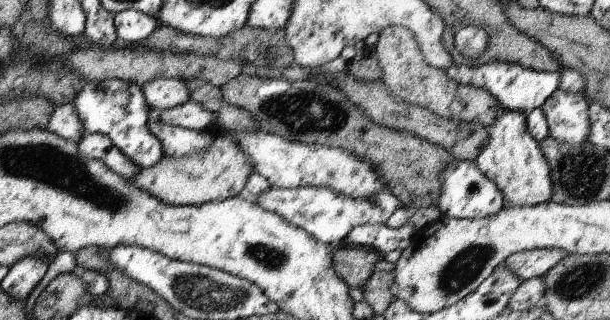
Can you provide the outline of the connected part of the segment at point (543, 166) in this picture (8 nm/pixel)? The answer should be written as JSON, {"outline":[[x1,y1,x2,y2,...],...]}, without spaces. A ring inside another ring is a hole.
{"outline":[[501,110,494,125,488,128,488,143,475,159,478,169,496,184,510,207,534,207,552,199,550,166,537,142,526,129,526,114]]}

